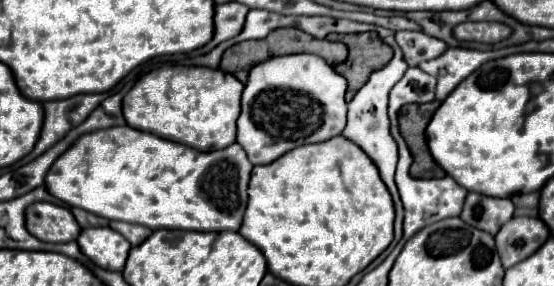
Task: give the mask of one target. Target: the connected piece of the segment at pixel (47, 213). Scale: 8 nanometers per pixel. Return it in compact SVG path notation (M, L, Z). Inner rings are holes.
M35 202L25 212L27 230L43 242L71 242L77 240L81 228L73 214L53 202Z

